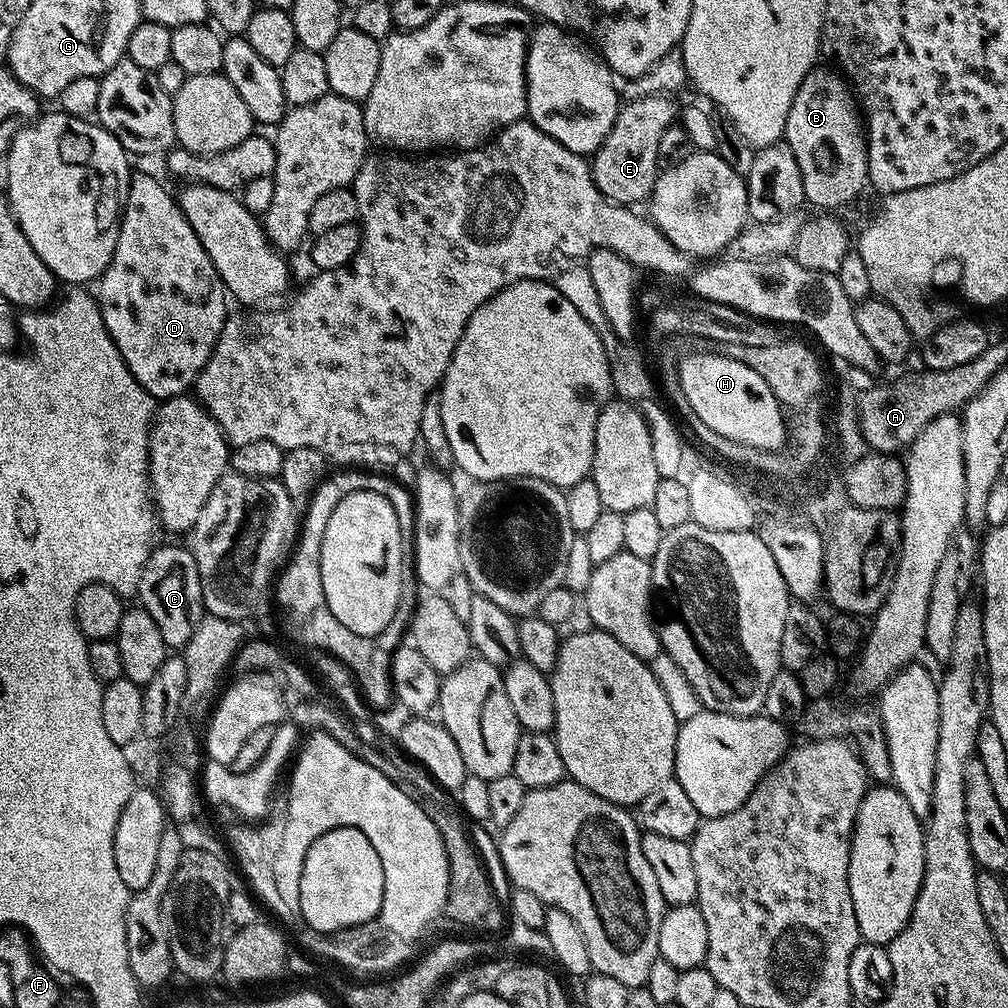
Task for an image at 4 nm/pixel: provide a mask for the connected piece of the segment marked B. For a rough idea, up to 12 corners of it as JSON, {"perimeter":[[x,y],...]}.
{"perimeter":[[811,68],[783,143],[816,210],[868,184],[866,125],[839,71]]}

